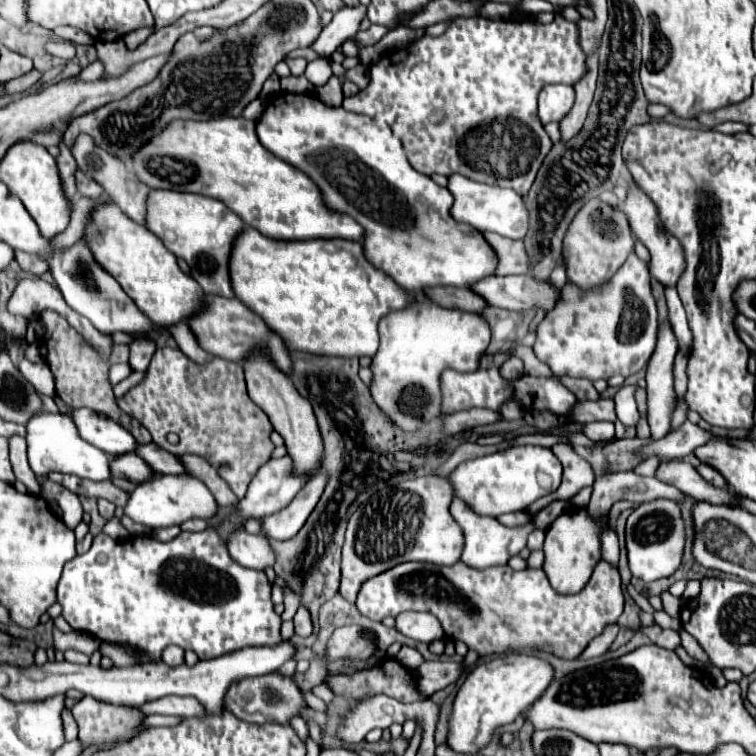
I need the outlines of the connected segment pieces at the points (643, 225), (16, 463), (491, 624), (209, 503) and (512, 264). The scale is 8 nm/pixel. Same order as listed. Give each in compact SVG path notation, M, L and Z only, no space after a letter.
M626 176L624 184L628 188L628 198L618 208L628 216L630 228L638 236L638 240L650 250L650 256L652 256L650 274L662 286L676 286L678 278L682 276L682 270L686 268L686 260L684 260L684 254L682 254L682 244L678 242L678 238L672 238L670 232L662 226L662 220L658 218L658 208L654 208L654 202L650 202L650 198L646 198L646 194L642 194L642 190L634 182L634 178Z
M12 436L8 442L10 442L10 462L12 462L12 468L14 468L16 480L26 484L28 494L38 496L42 488L40 488L40 482L36 480L34 472L30 470L30 464L28 464L28 458L26 458L26 440L20 438L20 436Z
M600 560L588 580L588 584L578 594L558 594L542 568L512 570L506 566L490 566L486 570L476 570L464 562L452 566L438 566L428 562L404 562L374 578L368 578L356 600L358 610L374 620L382 622L388 616L398 616L400 612L430 612L434 614L448 638L464 642L478 656L502 656L508 652L546 652L562 660L574 660L582 654L590 640L600 636L610 624L616 624L624 610L624 596L620 590L618 568L606 560Z
M156 476L152 482L136 486L136 490L130 492L128 502L124 506L124 516L132 518L134 522L148 526L152 530L166 528L166 526L178 526L184 520L190 518L212 518L216 514L216 500L210 494L210 490L200 482L198 478L190 476Z
M484 232L484 238L490 242L490 246L496 250L496 254L500 258L496 274L500 274L500 276L528 274L532 270L530 258L526 254L522 240L510 240L500 234L492 234L492 232Z

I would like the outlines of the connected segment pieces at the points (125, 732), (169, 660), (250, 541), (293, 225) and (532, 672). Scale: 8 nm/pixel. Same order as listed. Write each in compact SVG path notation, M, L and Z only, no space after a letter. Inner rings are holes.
M84 696L72 706L72 716L76 718L80 728L78 738L86 746L126 740L128 736L132 736L134 728L138 728L144 718L134 708L100 702L90 696Z
M169 646L162 653L162 660L168 666L176 668L176 666L182 666L184 664L184 650L178 646Z
M238 530L230 536L228 552L238 564L262 572L266 568L274 568L276 562L274 550L270 550L270 542L264 536L254 536L244 530Z
M220 118L220 120L174 120L170 126L154 136L144 148L134 154L134 174L152 188L166 188L178 192L194 192L202 196L214 196L236 212L248 226L260 230L264 236L274 240L310 240L310 238L344 238L362 242L362 226L350 216L336 212L326 206L320 188L302 170L280 160L268 152L254 130L256 122L246 118Z
M508 654L478 666L468 674L468 678L464 680L454 698L448 720L450 748L464 754L478 754L492 742L500 726L512 724L518 716L526 714L532 702L536 702L546 692L550 682L552 682L552 666L534 656Z

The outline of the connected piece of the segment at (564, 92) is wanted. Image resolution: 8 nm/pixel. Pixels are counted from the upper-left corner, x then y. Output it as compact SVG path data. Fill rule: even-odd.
M550 84L540 90L538 96L538 116L542 124L552 120L560 122L574 104L574 88L568 84Z

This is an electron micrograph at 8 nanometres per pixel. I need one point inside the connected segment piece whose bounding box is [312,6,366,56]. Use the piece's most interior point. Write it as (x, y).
(345, 24)

